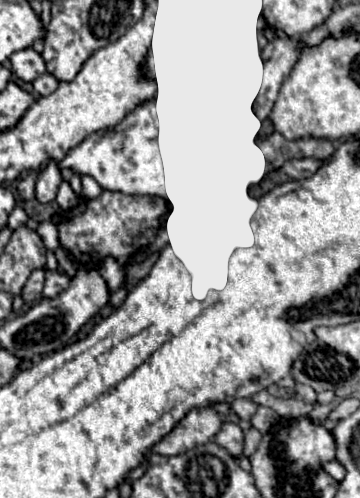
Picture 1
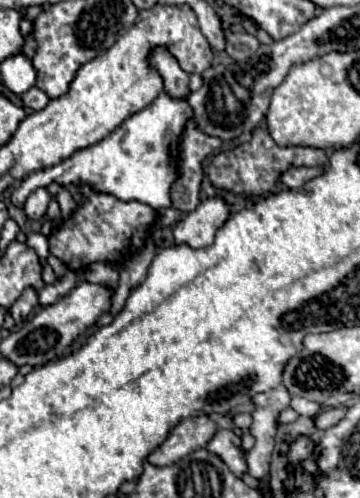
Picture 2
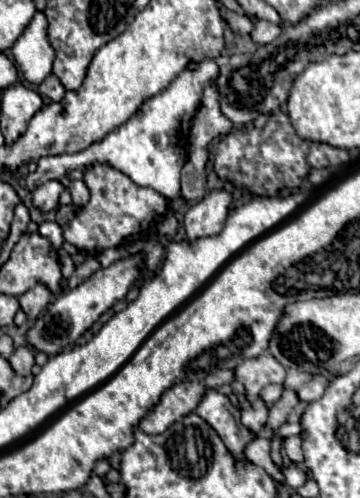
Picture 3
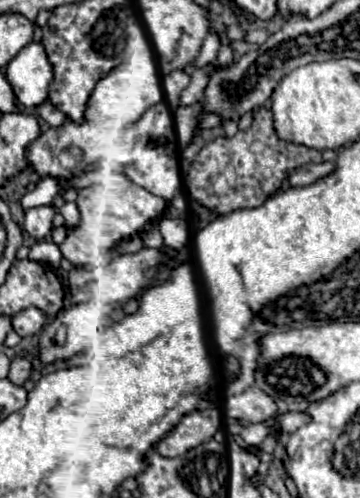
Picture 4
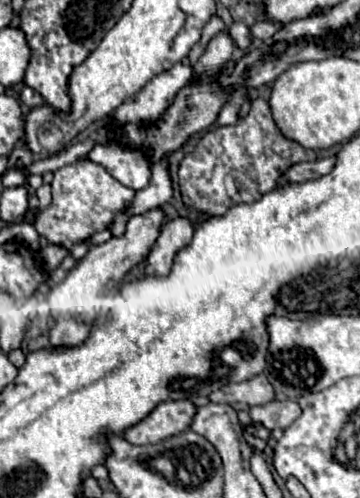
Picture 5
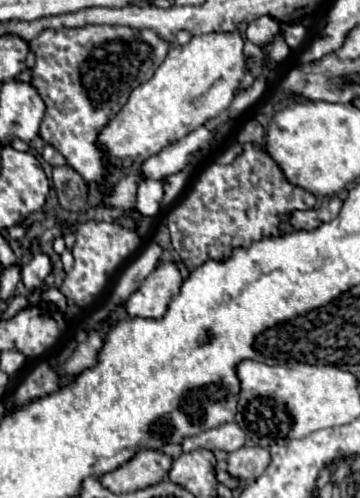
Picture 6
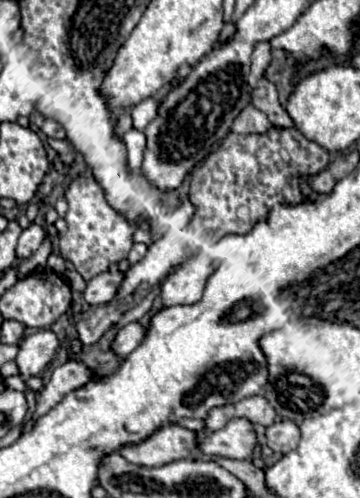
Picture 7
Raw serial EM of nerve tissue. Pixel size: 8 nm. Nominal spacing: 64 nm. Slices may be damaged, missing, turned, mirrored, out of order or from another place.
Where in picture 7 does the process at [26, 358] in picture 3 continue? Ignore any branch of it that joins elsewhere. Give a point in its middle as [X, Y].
[38, 350]

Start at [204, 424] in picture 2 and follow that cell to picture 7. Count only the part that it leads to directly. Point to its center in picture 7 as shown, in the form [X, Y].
[170, 443]

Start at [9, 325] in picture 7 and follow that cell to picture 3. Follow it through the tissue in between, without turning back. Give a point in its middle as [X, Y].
[34, 302]

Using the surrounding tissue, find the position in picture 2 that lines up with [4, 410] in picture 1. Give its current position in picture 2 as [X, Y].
[0, 422]

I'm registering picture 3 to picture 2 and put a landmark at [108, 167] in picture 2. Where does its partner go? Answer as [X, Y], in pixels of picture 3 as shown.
[124, 155]

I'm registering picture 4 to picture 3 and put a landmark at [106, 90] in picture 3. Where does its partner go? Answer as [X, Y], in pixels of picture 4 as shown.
[111, 109]

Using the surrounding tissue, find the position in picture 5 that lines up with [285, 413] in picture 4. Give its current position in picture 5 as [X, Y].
[290, 402]

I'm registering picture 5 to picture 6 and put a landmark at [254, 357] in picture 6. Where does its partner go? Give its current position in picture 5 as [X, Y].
[276, 309]

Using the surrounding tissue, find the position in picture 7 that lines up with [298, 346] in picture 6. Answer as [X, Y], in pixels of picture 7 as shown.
[317, 305]

